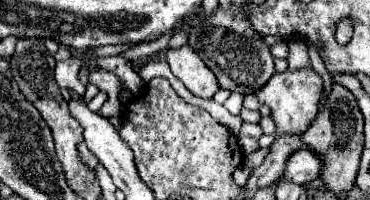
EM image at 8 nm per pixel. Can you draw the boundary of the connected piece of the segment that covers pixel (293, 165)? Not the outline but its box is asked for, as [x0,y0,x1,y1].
[279,148,319,184]

